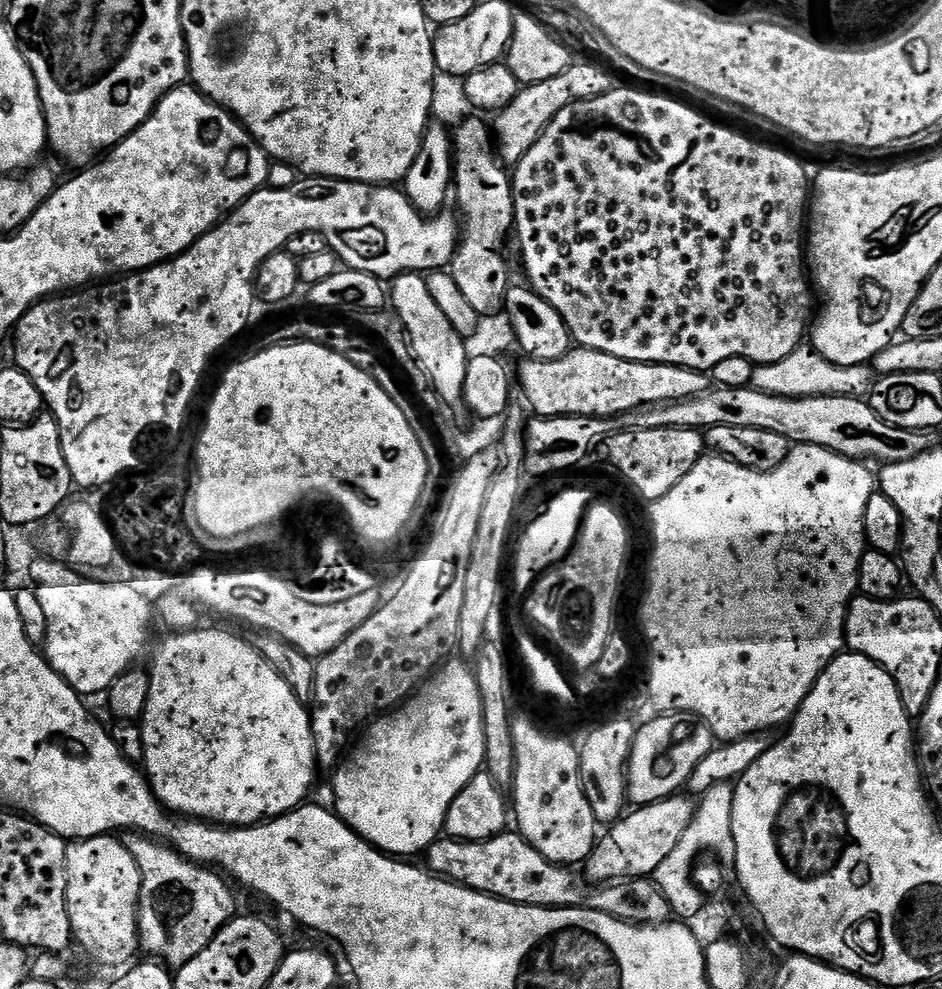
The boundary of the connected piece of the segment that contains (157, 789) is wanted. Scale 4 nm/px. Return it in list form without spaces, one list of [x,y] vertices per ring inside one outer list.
[[[197,626],[186,632],[168,634],[152,656],[152,668],[148,672],[148,701],[138,724],[140,733],[144,736],[142,768],[157,800],[173,813],[211,822],[216,826],[246,828],[253,824],[263,824],[266,820],[274,820],[278,816],[285,816],[287,812],[293,812],[309,799],[308,791],[316,780],[316,772],[318,773],[312,717],[306,705],[294,694],[294,690],[286,686],[282,674],[278,674],[278,670],[274,670],[274,666],[270,666],[270,662],[266,662],[249,641],[247,644],[242,637],[235,636],[232,632],[223,632],[220,628],[204,627]]]

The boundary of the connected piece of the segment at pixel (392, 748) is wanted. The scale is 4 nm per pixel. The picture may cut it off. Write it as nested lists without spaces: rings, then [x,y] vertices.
[[[449,659],[415,695],[395,710],[373,719],[360,745],[343,757],[334,772],[332,796],[336,799],[336,815],[372,847],[393,858],[412,858],[415,852],[427,853],[430,845],[441,839],[450,802],[454,802],[470,778],[484,768],[486,738],[476,674],[469,665],[467,668],[463,664],[463,659],[456,659]]]

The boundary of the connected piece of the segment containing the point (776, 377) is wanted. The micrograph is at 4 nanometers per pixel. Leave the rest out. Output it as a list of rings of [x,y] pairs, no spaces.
[[[811,346],[796,348],[782,362],[761,364],[751,382],[751,387],[771,396],[789,396],[801,400],[803,396],[859,396],[867,397],[872,391],[874,372],[868,364],[858,366],[838,366],[834,362],[826,362],[822,354],[818,354]]]

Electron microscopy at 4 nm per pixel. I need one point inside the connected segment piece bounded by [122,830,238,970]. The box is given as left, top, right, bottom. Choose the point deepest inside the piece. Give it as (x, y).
(183, 905)

